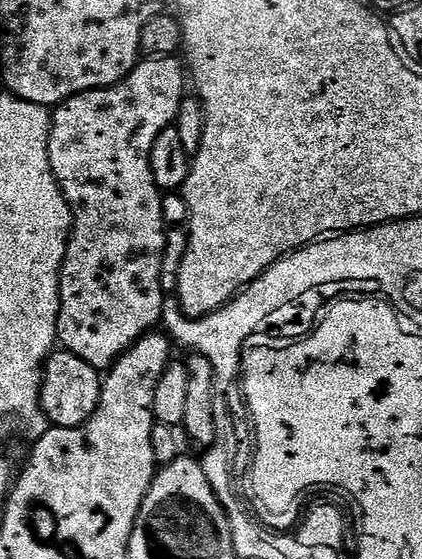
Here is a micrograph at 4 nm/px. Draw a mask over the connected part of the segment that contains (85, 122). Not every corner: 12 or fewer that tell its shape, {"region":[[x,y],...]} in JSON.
{"region":[[143,58],[59,103],[58,343],[100,373],[162,322],[156,137],[188,75]]}

